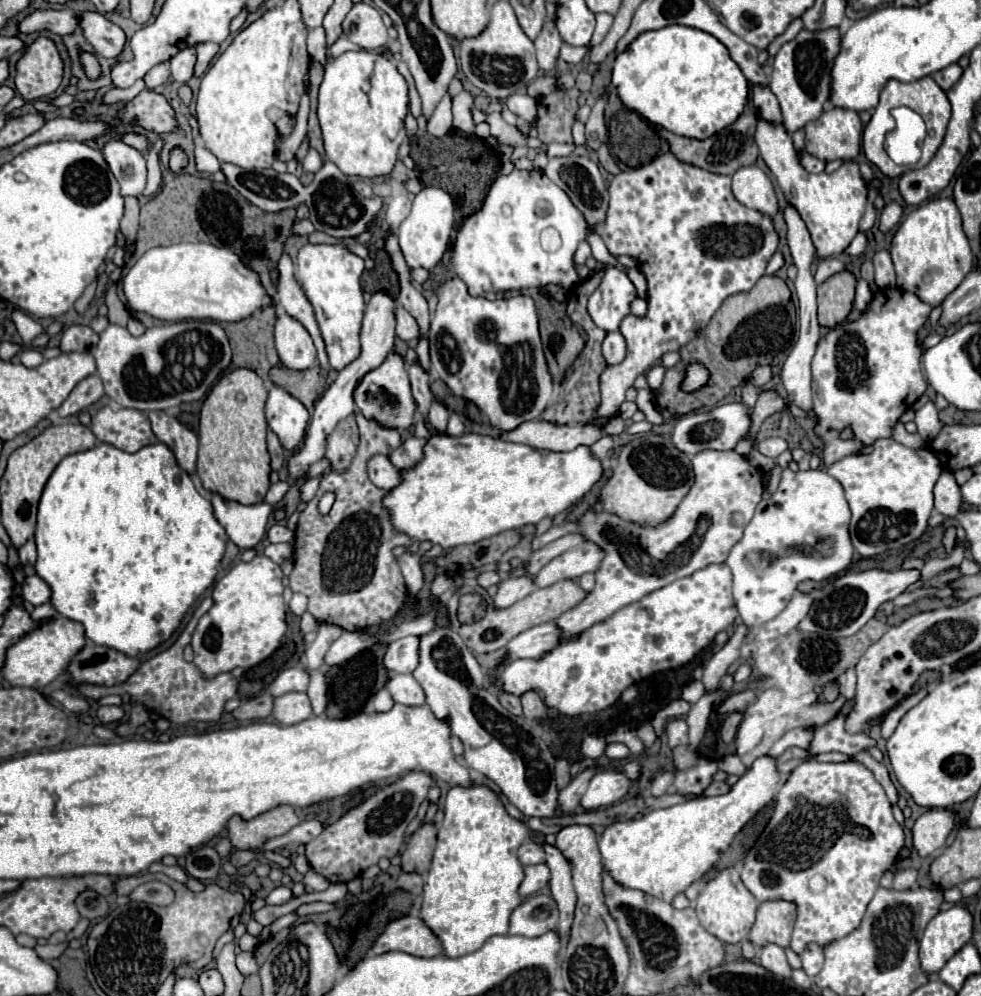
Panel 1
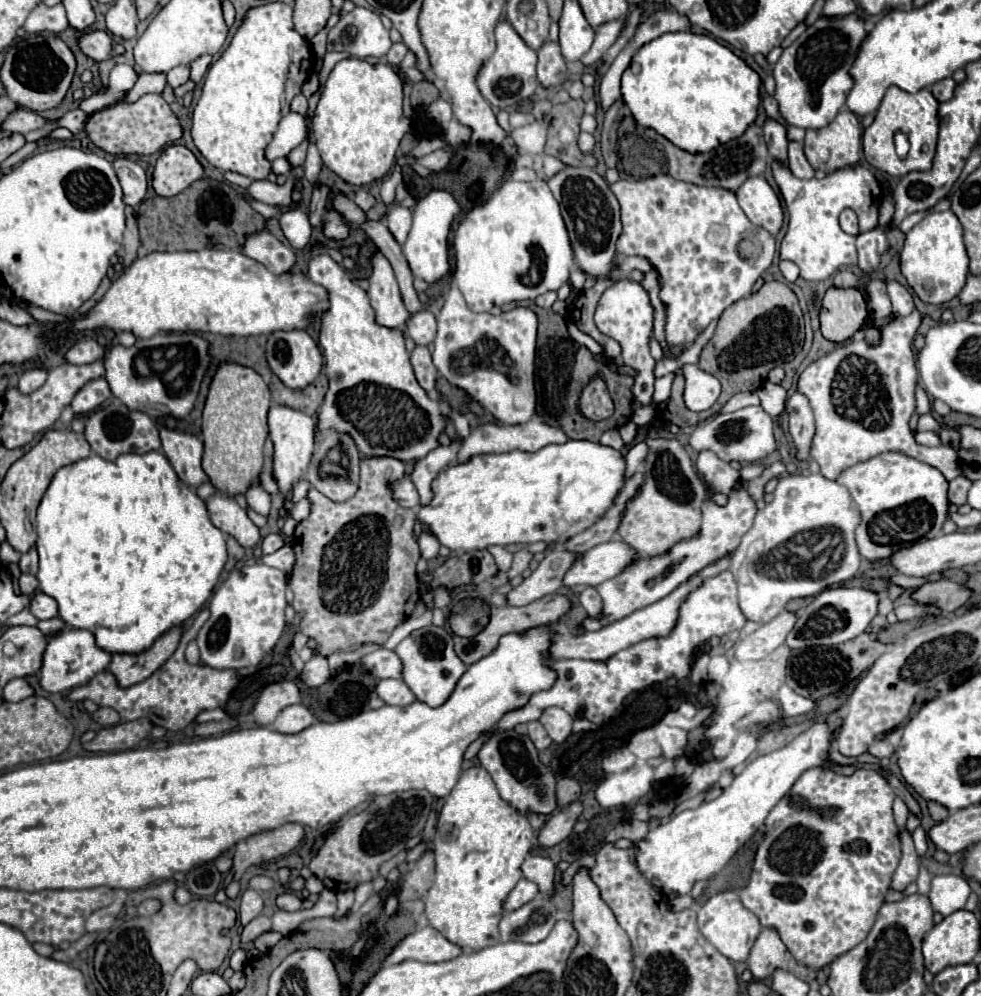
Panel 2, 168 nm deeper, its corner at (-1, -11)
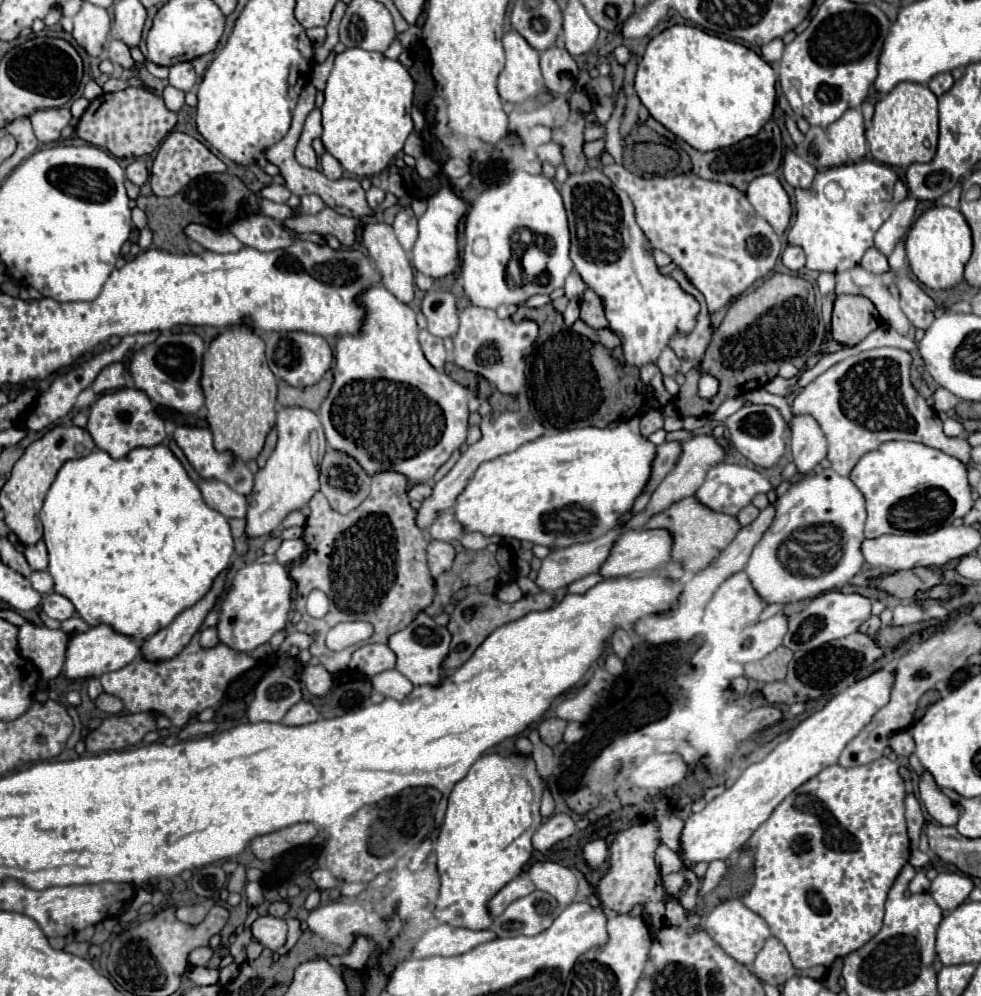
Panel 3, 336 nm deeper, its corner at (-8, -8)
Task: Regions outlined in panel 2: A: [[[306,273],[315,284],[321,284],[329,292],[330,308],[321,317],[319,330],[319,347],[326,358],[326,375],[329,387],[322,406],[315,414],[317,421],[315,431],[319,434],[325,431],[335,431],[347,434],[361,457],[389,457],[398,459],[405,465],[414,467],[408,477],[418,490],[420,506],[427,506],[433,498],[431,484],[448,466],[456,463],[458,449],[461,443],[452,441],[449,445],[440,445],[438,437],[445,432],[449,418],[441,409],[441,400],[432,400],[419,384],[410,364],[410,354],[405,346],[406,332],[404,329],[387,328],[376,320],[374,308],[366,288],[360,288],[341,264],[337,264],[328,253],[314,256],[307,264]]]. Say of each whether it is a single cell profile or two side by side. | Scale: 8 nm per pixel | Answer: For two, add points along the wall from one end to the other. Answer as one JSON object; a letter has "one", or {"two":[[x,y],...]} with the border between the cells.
{"A":{"two":[[441,445],[425,455],[410,464]]}}

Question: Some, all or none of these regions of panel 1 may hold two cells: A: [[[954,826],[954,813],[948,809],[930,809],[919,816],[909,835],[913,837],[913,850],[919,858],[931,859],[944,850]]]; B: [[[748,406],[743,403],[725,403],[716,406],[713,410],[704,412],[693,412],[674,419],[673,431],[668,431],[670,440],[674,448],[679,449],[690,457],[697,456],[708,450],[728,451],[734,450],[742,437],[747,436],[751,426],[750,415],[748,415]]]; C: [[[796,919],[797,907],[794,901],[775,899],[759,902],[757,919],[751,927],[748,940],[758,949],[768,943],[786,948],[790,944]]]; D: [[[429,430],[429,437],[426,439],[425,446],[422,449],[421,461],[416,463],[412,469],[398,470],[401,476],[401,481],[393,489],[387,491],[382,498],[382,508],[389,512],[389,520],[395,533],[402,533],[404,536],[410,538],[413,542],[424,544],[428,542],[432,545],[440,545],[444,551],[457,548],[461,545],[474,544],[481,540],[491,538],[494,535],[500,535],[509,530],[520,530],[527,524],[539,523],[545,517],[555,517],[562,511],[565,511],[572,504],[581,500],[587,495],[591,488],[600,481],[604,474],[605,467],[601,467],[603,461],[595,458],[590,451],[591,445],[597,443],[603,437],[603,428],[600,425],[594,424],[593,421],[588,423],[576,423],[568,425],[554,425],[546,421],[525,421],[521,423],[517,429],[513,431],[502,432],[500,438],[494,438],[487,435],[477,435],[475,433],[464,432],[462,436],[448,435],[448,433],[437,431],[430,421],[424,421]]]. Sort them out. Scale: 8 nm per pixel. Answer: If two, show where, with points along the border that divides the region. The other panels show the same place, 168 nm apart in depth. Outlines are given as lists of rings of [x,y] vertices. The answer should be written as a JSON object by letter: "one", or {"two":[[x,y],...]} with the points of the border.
{"A":"one","B":"one","C":"one","D":{"two":[[500,438],[552,452],[566,452],[581,444],[589,448]]}}

